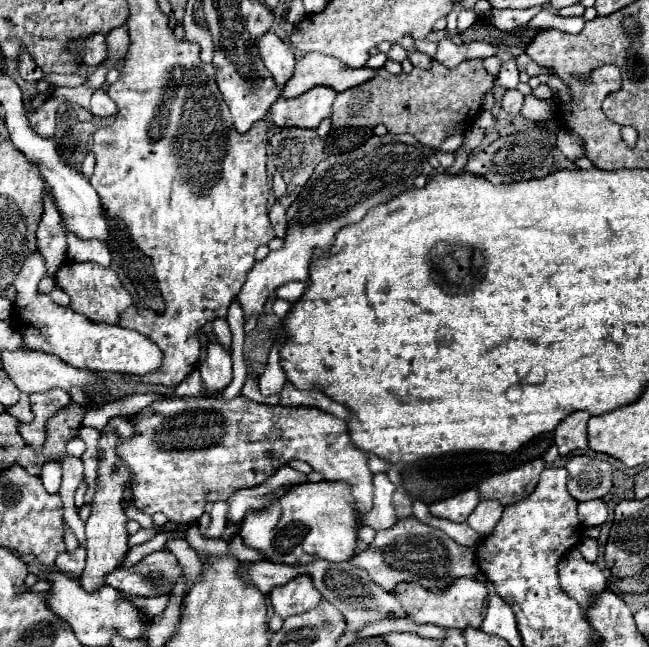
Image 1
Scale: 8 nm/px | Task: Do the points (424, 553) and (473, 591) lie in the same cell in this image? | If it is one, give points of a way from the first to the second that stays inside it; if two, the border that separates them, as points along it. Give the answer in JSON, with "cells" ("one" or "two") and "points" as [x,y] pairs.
{"cells":"two","points":[[391,591],[397,583],[413,582],[414,584],[424,586],[428,590],[432,590],[432,592],[441,592],[449,587],[456,578],[475,578]]}

